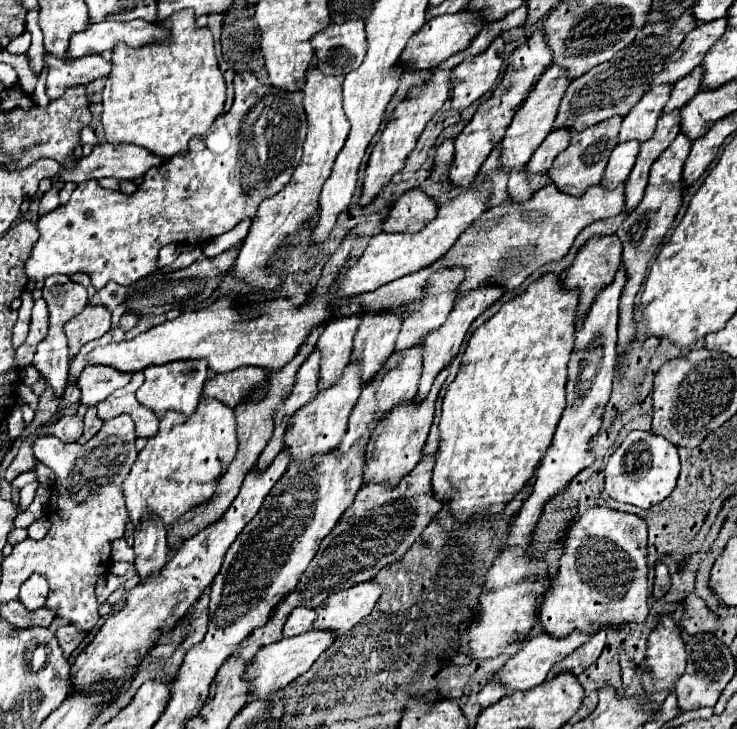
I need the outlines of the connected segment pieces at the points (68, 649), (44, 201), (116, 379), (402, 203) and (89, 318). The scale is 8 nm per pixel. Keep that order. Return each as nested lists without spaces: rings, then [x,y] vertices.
[[[69,625],[69,627],[61,627],[61,629],[57,629],[57,639],[59,639],[59,645],[61,645],[61,649],[65,651],[65,657],[69,657],[73,651],[75,651],[75,647],[83,641],[83,631],[79,631],[77,627],[73,627],[73,625]]]
[[[51,187],[47,193],[43,193],[41,197],[41,203],[39,203],[39,215],[45,215],[45,213],[51,213],[53,209],[59,207],[59,187]]]
[[[87,365],[79,377],[81,387],[81,403],[87,407],[97,405],[105,397],[109,397],[115,389],[125,387],[131,375],[125,375],[113,367],[105,365]]]
[[[407,191],[391,209],[383,223],[385,233],[417,233],[437,217],[437,205],[423,191]]]
[[[85,307],[73,321],[65,323],[65,335],[69,339],[69,355],[75,357],[79,349],[93,341],[103,337],[111,329],[111,313],[101,307]]]

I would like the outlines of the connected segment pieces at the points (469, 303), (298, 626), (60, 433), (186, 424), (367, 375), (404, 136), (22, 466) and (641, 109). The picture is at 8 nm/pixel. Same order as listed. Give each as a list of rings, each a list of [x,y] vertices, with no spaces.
[[[483,285],[479,289],[473,289],[467,297],[459,299],[453,307],[453,311],[449,313],[445,325],[433,333],[429,333],[429,337],[425,339],[423,343],[423,375],[421,375],[421,381],[419,381],[419,391],[417,391],[417,397],[415,397],[415,403],[421,403],[425,399],[425,395],[429,395],[429,389],[433,385],[433,379],[437,373],[441,373],[447,365],[451,365],[451,361],[457,357],[459,349],[461,349],[461,343],[465,339],[465,333],[469,329],[469,325],[481,315],[485,313],[485,309],[489,309],[493,303],[497,303],[503,295],[503,289],[501,287],[493,287],[493,285]]]
[[[297,607],[297,609],[293,609],[293,613],[289,615],[289,619],[287,619],[287,623],[285,623],[283,635],[285,635],[285,637],[293,637],[293,635],[301,635],[301,633],[305,633],[305,631],[311,631],[315,617],[317,617],[315,609],[307,609],[307,607]]]
[[[69,415],[53,425],[39,427],[39,435],[55,435],[65,443],[75,443],[83,435],[83,417]]]
[[[201,397],[199,407],[189,419],[177,411],[167,411],[159,423],[159,431],[149,437],[147,445],[139,451],[131,473],[123,481],[127,511],[137,525],[143,513],[159,513],[167,527],[175,523],[183,513],[199,505],[213,495],[221,473],[227,471],[233,455],[237,453],[237,431],[235,431],[233,409],[217,399]]]
[[[373,313],[365,315],[361,327],[355,335],[355,345],[351,361],[357,361],[361,367],[361,383],[369,383],[377,371],[385,365],[385,359],[395,349],[395,339],[401,329],[401,319],[397,313]]]
[[[437,67],[429,69],[433,73],[429,83],[423,83],[415,89],[411,89],[409,99],[405,99],[393,113],[393,119],[387,123],[385,131],[381,133],[379,143],[375,145],[371,157],[369,157],[369,165],[365,169],[365,181],[363,181],[363,193],[359,197],[359,205],[365,207],[369,205],[381,191],[383,187],[393,179],[395,173],[403,171],[405,167],[405,159],[409,157],[409,153],[415,149],[415,143],[419,139],[419,135],[423,133],[425,125],[429,123],[429,119],[443,107],[443,103],[447,101],[449,95],[449,85],[451,85],[451,71],[439,71]]]
[[[23,441],[21,449],[19,449],[19,455],[15,457],[15,461],[13,461],[13,463],[9,465],[9,469],[7,469],[5,479],[11,483],[17,475],[21,475],[21,473],[25,473],[25,471],[33,471],[35,465],[37,465],[37,461],[35,461],[33,449],[31,449],[31,443],[29,443],[29,441]]]
[[[657,85],[647,91],[641,101],[631,107],[631,111],[623,117],[623,125],[619,131],[619,141],[647,141],[653,137],[655,123],[663,113],[663,105],[667,103],[671,93],[671,85]]]

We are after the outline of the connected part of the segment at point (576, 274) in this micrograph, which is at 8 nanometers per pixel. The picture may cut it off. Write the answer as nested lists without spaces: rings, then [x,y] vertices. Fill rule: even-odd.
[[[615,235],[593,237],[587,241],[587,245],[581,247],[575,263],[565,273],[565,279],[563,279],[565,289],[577,289],[579,291],[579,307],[577,307],[577,315],[575,315],[577,323],[589,313],[589,307],[591,307],[593,299],[597,297],[597,291],[601,291],[601,287],[607,287],[613,281],[617,267],[621,267],[621,241],[619,241],[619,237],[615,237]]]

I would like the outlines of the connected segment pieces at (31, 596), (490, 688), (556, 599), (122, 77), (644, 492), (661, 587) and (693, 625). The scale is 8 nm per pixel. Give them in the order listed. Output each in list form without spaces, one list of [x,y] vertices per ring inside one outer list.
[[[31,575],[21,585],[21,591],[19,591],[21,603],[31,611],[43,607],[47,601],[47,595],[49,595],[49,585],[47,585],[47,579],[43,575]]]
[[[489,681],[489,683],[487,683],[487,685],[485,685],[481,691],[479,691],[477,701],[479,701],[481,709],[485,709],[485,707],[493,705],[495,701],[499,701],[503,695],[505,695],[503,687],[501,687],[501,685],[497,685],[497,683],[493,683],[493,681]]]
[[[591,507],[573,521],[565,541],[565,553],[559,563],[557,579],[541,603],[541,625],[553,637],[565,637],[573,631],[587,633],[593,625],[617,627],[641,623],[647,619],[647,525],[641,517],[613,511],[609,507]]]
[[[191,9],[173,13],[169,19],[159,21],[157,25],[165,27],[171,35],[161,43],[151,43],[145,47],[131,49],[125,43],[117,43],[113,47],[113,69],[107,77],[103,89],[103,131],[109,143],[121,145],[141,145],[159,157],[173,157],[177,153],[187,151],[187,143],[195,135],[203,135],[211,123],[219,117],[225,105],[225,79],[219,69],[215,49],[213,49],[213,35],[207,27],[195,25],[195,15]]]
[[[631,431],[627,439],[619,445],[619,449],[609,457],[605,469],[605,491],[615,501],[649,509],[665,501],[673,493],[677,477],[679,477],[677,447],[661,435],[653,435],[647,431]]]
[[[657,563],[655,567],[655,583],[653,583],[653,597],[661,599],[671,587],[671,579],[669,579],[669,569],[665,563]]]
[[[693,593],[683,603],[685,603],[685,615],[681,625],[689,635],[715,633],[719,629],[719,617],[713,611],[709,611],[709,607],[701,597]]]

